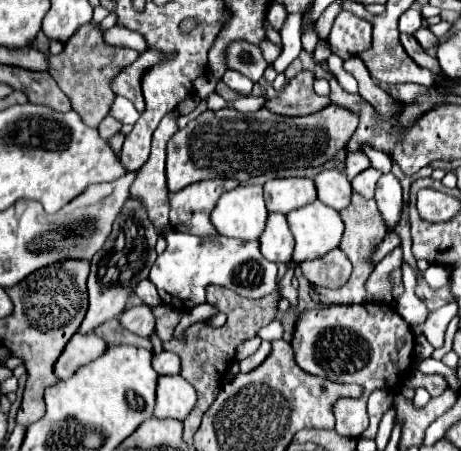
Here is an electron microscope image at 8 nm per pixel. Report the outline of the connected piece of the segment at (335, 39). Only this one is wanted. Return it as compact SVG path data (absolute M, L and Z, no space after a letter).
M339 12L327 42L341 60L359 56L371 48L371 24L353 12Z

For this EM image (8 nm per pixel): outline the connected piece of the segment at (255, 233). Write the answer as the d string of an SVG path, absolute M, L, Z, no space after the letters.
M237 186L217 200L211 224L221 236L259 240L265 230L267 208L261 186Z

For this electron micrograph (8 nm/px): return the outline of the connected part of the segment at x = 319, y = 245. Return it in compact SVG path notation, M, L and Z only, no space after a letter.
M315 200L303 208L287 214L289 228L295 236L293 260L315 260L337 248L343 236L343 222L339 212Z

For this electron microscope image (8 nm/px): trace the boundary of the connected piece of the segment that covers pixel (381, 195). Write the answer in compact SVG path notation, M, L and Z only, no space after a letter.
M383 174L375 186L375 202L387 222L387 232L395 230L401 208L403 208L403 196L401 196L401 184L393 174Z

